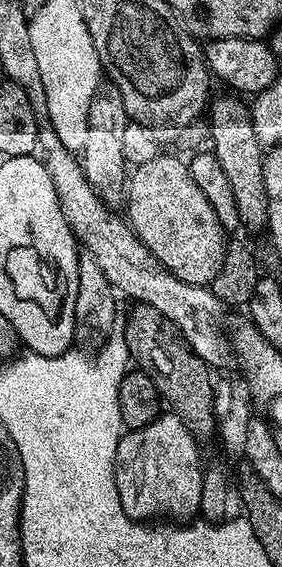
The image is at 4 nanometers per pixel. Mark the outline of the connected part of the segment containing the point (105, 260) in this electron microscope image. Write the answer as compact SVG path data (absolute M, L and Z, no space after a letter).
M45 126L39 132L39 150L46 170L54 182L59 203L62 206L62 215L71 225L76 241L93 255L97 264L105 272L105 280L115 287L120 295L123 294L135 304L152 306L161 312L161 316L169 316L173 324L185 336L187 343L201 356L201 360L212 368L218 368L227 357L231 358L233 351L229 341L228 331L223 331L223 313L225 307L221 299L206 286L194 286L178 279L151 254L130 225L119 226L111 231L107 223L108 207L96 193L83 174L82 165L72 151L61 144L60 138L54 129Z

